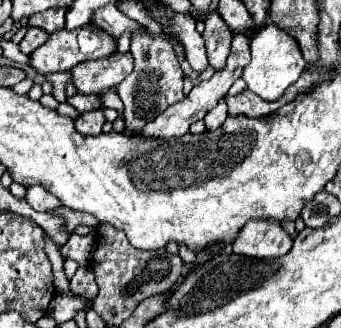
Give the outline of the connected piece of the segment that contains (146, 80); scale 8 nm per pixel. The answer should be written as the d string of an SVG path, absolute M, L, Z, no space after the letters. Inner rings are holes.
M147 29L135 31L131 35L131 55L135 59L135 69L123 83L119 83L117 93L125 105L125 127L131 133L137 133L155 119L163 109L183 99L183 71L179 67L173 45L163 35L151 35Z

